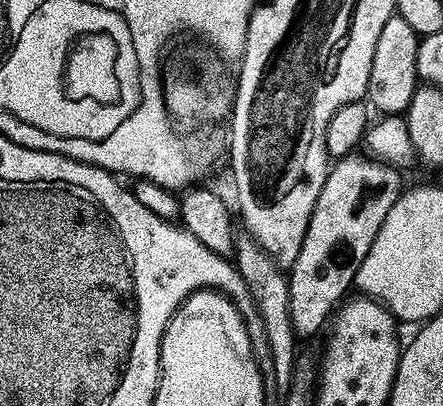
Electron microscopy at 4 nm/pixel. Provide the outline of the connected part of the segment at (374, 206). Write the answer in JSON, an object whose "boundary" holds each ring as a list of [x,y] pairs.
{"boundary":[[[370,155],[359,156],[338,158],[328,168],[325,187],[321,187],[321,195],[317,195],[317,207],[313,207],[301,252],[289,270],[289,315],[291,325],[300,338],[311,336],[319,328],[322,330],[340,302],[348,296],[365,255],[369,255],[369,247],[373,247],[373,239],[377,239],[377,231],[381,231],[381,223],[385,223],[385,215],[389,215],[389,207],[397,203],[405,185],[399,178],[400,170],[396,166],[377,161]]]}

